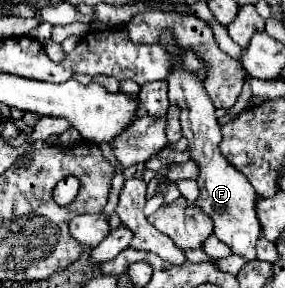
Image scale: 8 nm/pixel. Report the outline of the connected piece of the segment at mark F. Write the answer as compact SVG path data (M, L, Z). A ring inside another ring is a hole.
M176 65L168 77L168 97L170 103L176 103L182 109L182 135L188 139L188 149L192 153L192 159L198 163L200 173L198 173L198 189L200 195L196 199L196 205L214 221L214 235L224 241L234 255L246 259L246 261L254 261L256 259L256 243L262 235L262 225L260 219L256 215L256 203L258 203L258 193L254 191L254 187L250 185L250 181L246 181L246 177L226 161L226 157L222 157L218 143L222 139L220 135L220 125L216 121L214 115L214 105L208 97L208 93L204 91L202 81L182 69L180 65Z

